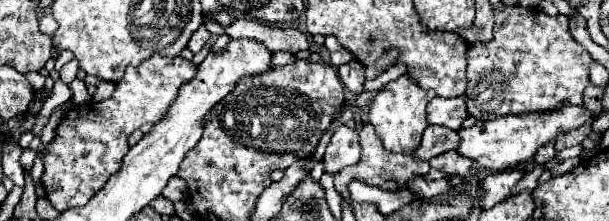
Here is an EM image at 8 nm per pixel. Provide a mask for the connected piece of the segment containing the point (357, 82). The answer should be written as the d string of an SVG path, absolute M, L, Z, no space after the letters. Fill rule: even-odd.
M351 60L349 64L343 64L337 68L337 74L345 88L349 88L353 94L361 94L363 90L363 70L365 66L359 60Z

